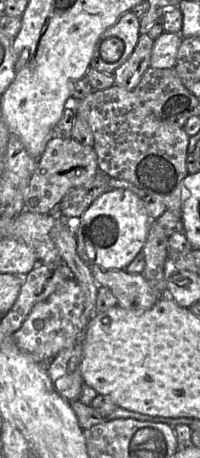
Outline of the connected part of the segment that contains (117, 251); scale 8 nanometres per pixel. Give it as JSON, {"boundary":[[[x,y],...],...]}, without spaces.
{"boundary":[[[124,188],[110,189],[95,199],[76,221],[77,253],[88,266],[97,265],[106,269],[125,269],[143,250],[151,223],[142,198]]]}

